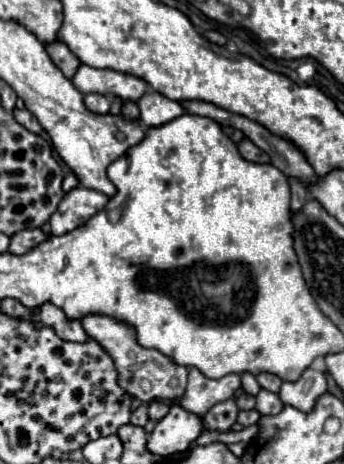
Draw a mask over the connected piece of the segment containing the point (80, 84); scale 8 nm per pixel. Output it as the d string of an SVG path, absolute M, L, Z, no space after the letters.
M85 63L79 65L75 77L75 87L81 93L101 93L101 95L113 95L121 97L123 101L139 101L145 91L147 83L135 75L129 73L119 73L113 69L95 69Z

